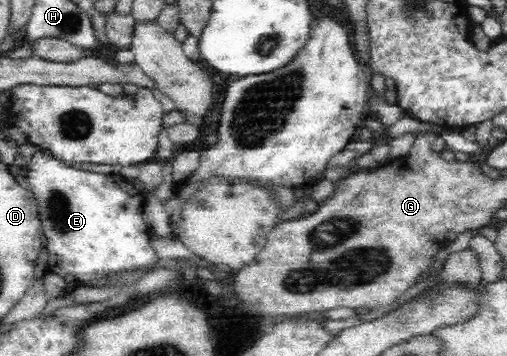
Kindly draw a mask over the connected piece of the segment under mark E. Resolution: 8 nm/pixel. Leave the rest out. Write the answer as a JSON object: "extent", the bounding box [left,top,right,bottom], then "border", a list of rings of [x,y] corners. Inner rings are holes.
{"extent":[22,150,157,285],"border":[[[41,150],[27,160],[22,172],[39,202],[41,230],[47,238],[48,272],[82,285],[113,272],[157,264],[157,255],[149,245],[152,234],[143,218],[145,196],[123,177],[119,186],[113,182],[113,174],[75,169]]]}

